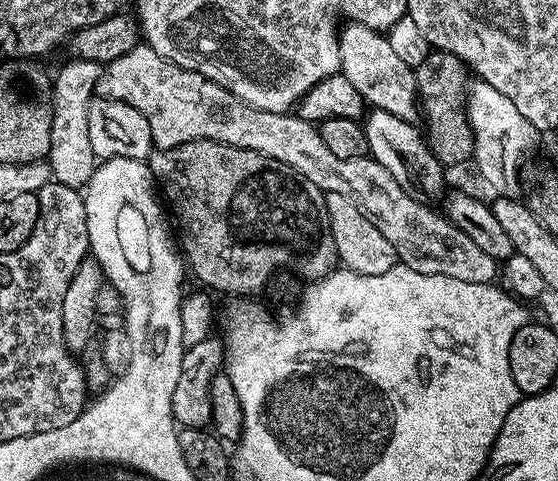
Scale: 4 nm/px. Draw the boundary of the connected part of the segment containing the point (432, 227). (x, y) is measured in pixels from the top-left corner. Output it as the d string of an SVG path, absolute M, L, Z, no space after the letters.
M138 43L135 48L126 51L118 59L107 62L106 72L102 77L102 89L109 98L121 101L146 115L152 132L152 143L157 150L173 149L182 143L191 141L221 141L227 145L237 145L243 149L253 149L278 163L290 166L294 172L301 173L310 183L314 183L325 194L341 192L342 195L356 202L360 209L373 221L374 226L388 238L397 249L399 260L404 263L412 263L416 253L420 253L418 268L423 271L425 277L453 277L462 279L466 285L487 285L495 282L498 277L498 263L470 235L466 235L458 227L454 227L443 212L431 209L423 205L416 197L411 197L400 186L400 177L392 173L382 163L378 163L371 157L359 157L358 159L338 159L329 148L322 145L322 135L319 128L313 122L302 120L299 115L288 117L287 112L267 113L265 109L255 109L253 105L239 101L230 91L226 91L218 83L208 81L200 73L184 69L181 65L168 61L158 51L154 51L147 43Z

